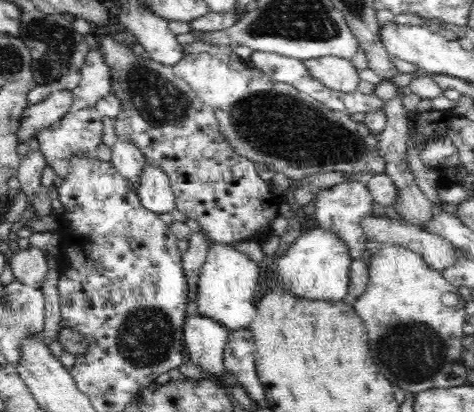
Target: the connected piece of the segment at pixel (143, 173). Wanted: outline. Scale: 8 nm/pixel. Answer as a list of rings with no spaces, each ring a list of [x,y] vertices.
[[[145,162],[139,172],[137,194],[141,204],[153,214],[165,214],[175,210],[173,194],[168,174],[154,163]]]

